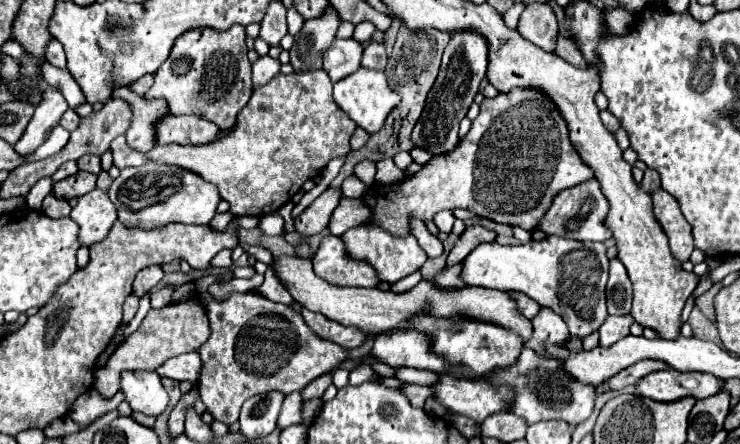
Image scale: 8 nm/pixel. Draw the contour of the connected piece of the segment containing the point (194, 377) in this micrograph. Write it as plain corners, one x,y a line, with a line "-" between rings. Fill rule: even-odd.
184,353
180,357
172,357
168,359
156,373
160,377
170,377
176,381
190,381
196,383
202,371
202,359
200,353

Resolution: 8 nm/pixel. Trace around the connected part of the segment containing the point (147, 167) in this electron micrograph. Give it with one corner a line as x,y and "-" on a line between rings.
146,161
140,167
122,169
120,175
114,179
108,195
114,203
118,203
120,221
128,227
142,227
142,229
166,225
172,221
190,225
210,223
212,217
216,215
218,203
222,201
216,185
208,183
198,173
192,173
178,165
166,165
154,161

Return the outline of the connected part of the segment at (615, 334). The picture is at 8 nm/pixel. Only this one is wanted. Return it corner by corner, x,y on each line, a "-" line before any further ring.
608,315
604,325
598,329
600,331
600,345
610,347
618,339
630,335
630,325
634,323
632,315

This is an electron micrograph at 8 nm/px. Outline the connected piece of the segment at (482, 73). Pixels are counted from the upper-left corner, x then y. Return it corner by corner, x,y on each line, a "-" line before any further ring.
454,33
444,49
442,67
436,77
434,87
428,93
426,107
412,131
414,147
426,149
432,155
446,153
458,145
458,125
466,117
482,79
486,77
488,47
478,33

